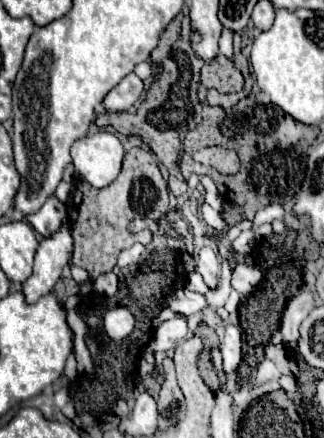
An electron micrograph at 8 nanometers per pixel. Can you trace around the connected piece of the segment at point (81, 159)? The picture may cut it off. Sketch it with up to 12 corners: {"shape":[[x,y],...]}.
{"shape":[[106,130],[72,146],[76,174],[94,188],[118,176],[122,142]]}

